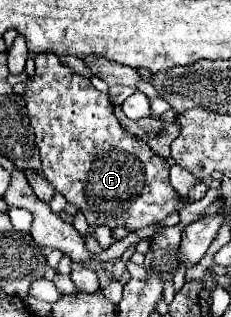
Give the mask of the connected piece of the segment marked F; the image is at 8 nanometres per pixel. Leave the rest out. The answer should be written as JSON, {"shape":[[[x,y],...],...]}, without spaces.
{"shape":[[[40,53],[34,57],[36,73],[26,85],[26,109],[30,123],[36,131],[36,145],[40,149],[44,177],[54,185],[58,193],[66,197],[68,203],[76,205],[84,215],[88,225],[106,225],[110,229],[124,227],[128,231],[142,229],[146,225],[164,221],[170,213],[180,211],[188,201],[182,201],[168,181],[170,165],[152,153],[146,141],[124,131],[114,117],[114,105],[108,93],[94,89],[90,79],[74,73],[62,63],[58,55]]]}

